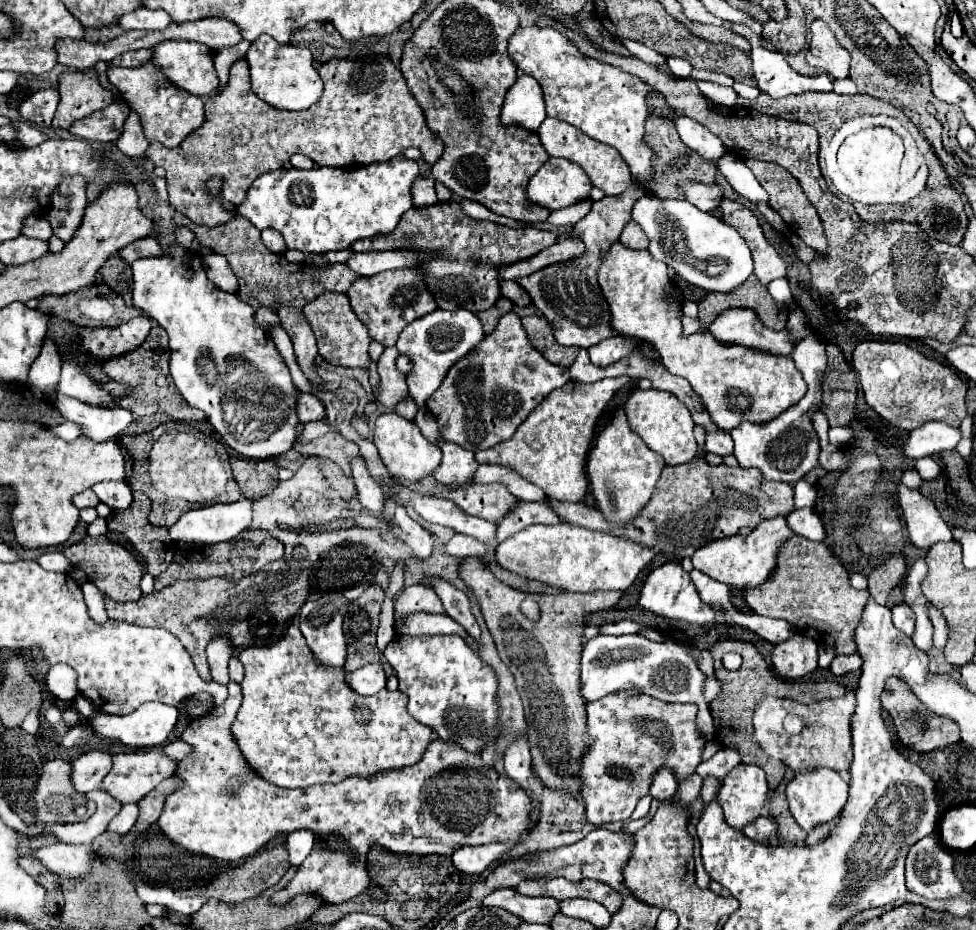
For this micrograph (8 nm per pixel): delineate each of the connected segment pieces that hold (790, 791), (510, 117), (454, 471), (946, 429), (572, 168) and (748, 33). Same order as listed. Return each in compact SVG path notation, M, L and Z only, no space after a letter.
M818 768L816 772L812 770L812 772L796 774L794 780L786 786L786 796L788 796L790 812L792 812L794 820L800 824L802 830L810 832L812 828L816 828L820 824L828 824L840 816L840 812L846 804L846 798L848 798L848 784L842 780L842 776L838 772Z
M520 76L506 94L500 122L504 126L520 126L536 132L546 118L544 96L538 82L530 76Z
M440 442L442 450L442 464L434 470L436 482L448 488L462 488L474 484L474 472L478 462L470 450L464 450L452 442Z
M926 422L910 432L904 444L904 454L910 460L918 460L924 456L932 456L936 452L952 450L958 442L960 442L958 428L952 428L944 422Z
M550 157L528 180L530 204L546 206L550 212L572 206L590 196L593 185L587 174L565 158Z
M730 24L730 28L748 38L752 44L752 62L754 62L754 76L758 82L760 92L772 98L784 98L790 94L800 92L830 92L832 80L826 74L818 76L802 76L792 70L780 52L770 52L760 46L760 36L756 36L748 26Z

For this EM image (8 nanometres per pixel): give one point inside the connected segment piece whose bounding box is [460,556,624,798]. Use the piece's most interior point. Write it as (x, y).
(544, 656)

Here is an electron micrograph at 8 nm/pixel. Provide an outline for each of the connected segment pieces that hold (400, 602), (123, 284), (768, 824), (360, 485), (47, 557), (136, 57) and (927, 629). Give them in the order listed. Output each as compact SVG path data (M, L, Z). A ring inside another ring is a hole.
M414 584L400 592L396 600L396 620L400 620L402 614L412 614L416 610L424 610L430 614L442 614L444 606L432 588L424 584Z
M112 254L106 264L100 268L100 276L106 286L110 286L116 294L122 290L130 290L130 304L132 306L132 268L120 258L120 254Z
M768 814L768 816L760 816L758 820L744 826L742 834L750 840L756 840L758 844L772 846L772 840L778 838L778 826L776 826L776 820Z
M356 456L350 460L350 468L352 468L352 480L356 484L356 490L358 490L358 500L360 504L380 516L384 512L384 504L388 498L394 500L394 492L390 492L388 488L382 488L370 474L368 474L368 468L366 468L366 462L362 460L362 456Z
M46 552L38 558L38 564L44 570L52 570L52 572L70 572L70 562L62 556L62 552Z
M136 50L136 52L126 52L122 56L116 56L110 64L134 68L134 66L140 66L142 62L148 62L150 58L152 58L152 50Z
M914 602L912 610L916 614L916 632L914 632L912 640L920 650L926 652L930 648L930 644L932 644L932 622L928 618L926 604L924 602Z

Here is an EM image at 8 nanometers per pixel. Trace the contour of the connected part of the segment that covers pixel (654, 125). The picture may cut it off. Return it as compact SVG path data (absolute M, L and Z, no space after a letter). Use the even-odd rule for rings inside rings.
M648 116L646 118L646 136L644 136L646 144L652 148L654 152L654 176L650 182L644 184L644 190L648 196L654 196L658 200L662 198L678 198L684 200L684 192L678 186L680 182L686 180L694 180L694 182L702 182L702 184L714 184L714 174L716 174L716 164L704 160L700 154L696 154L694 150L690 150L676 132L676 126L670 118L660 118L660 116Z

